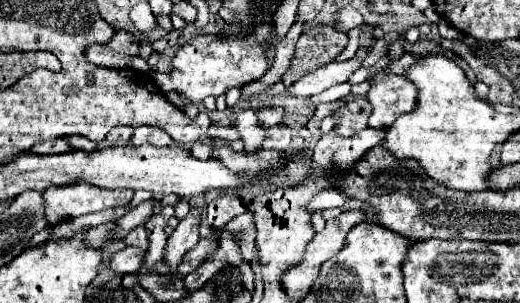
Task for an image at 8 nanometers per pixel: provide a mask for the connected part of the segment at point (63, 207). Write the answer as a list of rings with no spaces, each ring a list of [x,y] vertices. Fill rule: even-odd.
[[[73,183],[69,187],[49,187],[43,199],[47,221],[57,223],[61,219],[125,205],[131,197],[133,191],[107,191],[101,187],[89,187],[89,183]]]

